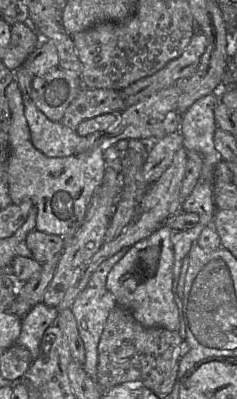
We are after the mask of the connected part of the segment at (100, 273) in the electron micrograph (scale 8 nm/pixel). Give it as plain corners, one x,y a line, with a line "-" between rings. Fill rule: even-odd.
123,249
117,252
98,267
92,274
85,289
78,295
71,307
71,311
78,325
79,335
85,348
85,363
83,364
83,369
87,372
88,376
94,380
97,375
98,345
110,312
118,306
115,297
106,288
107,276
113,267
124,257
127,250
128,249

